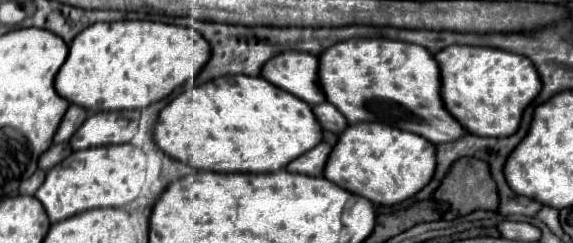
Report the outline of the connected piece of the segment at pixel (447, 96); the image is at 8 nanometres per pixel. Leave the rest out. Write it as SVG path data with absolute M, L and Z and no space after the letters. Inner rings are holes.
M447 46L435 54L443 78L443 102L451 114L477 136L511 136L517 132L523 110L541 92L533 62L525 56L479 46Z

